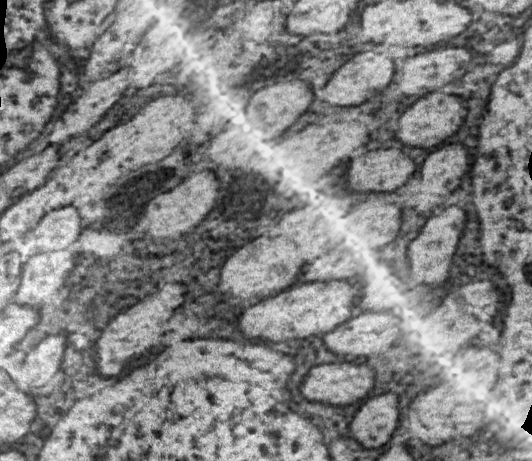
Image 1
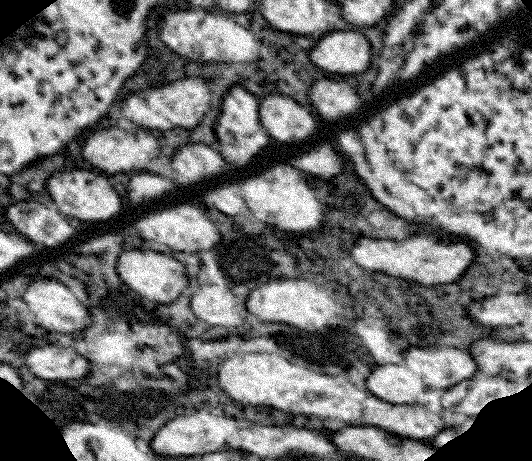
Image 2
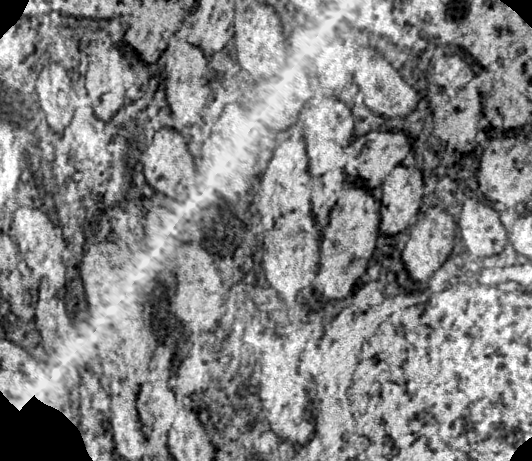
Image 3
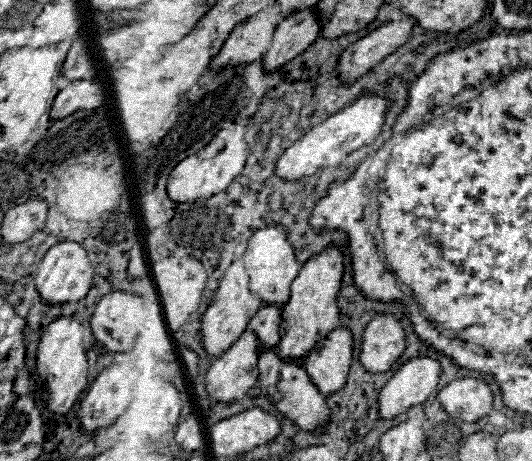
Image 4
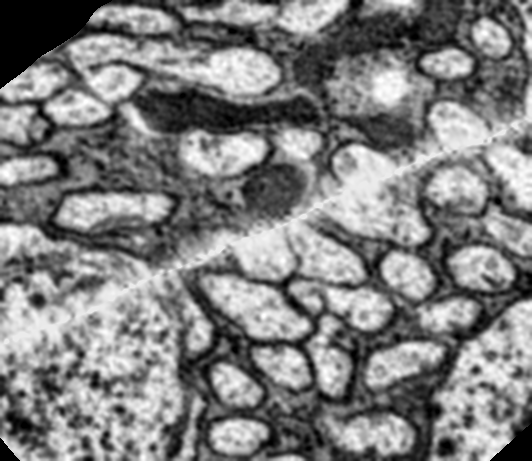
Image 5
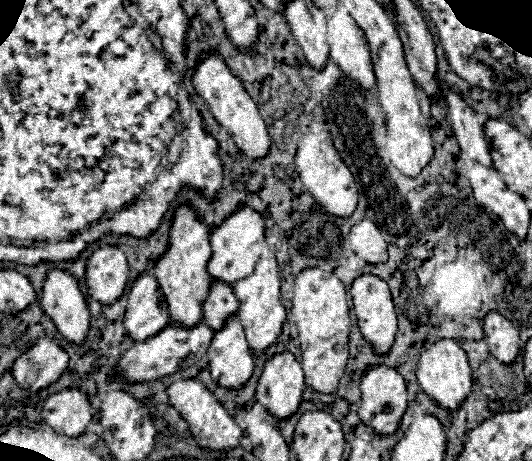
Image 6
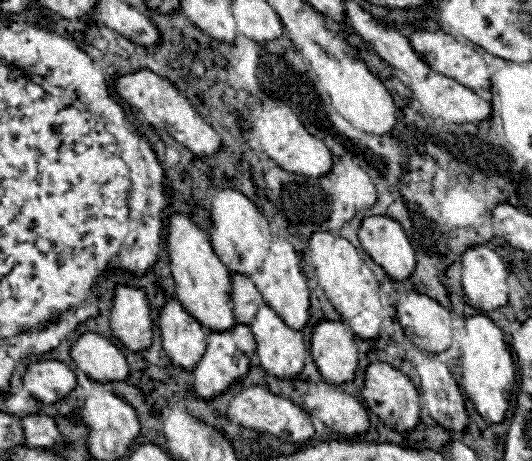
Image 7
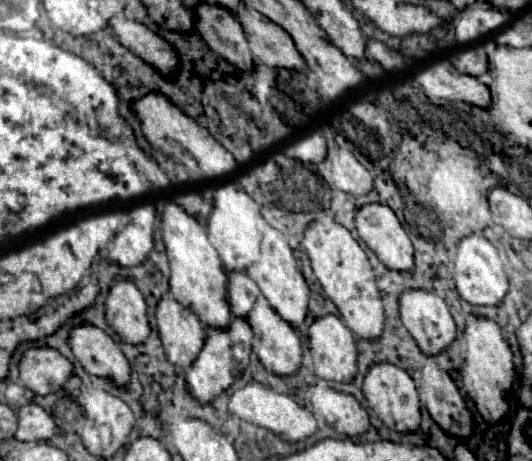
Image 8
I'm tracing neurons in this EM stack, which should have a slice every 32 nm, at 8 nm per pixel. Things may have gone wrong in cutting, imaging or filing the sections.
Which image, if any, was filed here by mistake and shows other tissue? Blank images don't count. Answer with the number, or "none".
none

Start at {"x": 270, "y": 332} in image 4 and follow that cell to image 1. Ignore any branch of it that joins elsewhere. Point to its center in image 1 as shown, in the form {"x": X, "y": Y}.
{"x": 335, "y": 265}

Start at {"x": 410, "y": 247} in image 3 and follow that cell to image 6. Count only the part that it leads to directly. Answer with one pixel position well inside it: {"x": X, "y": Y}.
{"x": 107, "y": 270}

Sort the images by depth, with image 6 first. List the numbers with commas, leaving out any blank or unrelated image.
6, 4, 8, 5, 7, 2, 1, 3

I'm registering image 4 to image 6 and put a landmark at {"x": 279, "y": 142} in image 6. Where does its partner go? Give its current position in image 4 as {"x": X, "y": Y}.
{"x": 265, "y": 160}

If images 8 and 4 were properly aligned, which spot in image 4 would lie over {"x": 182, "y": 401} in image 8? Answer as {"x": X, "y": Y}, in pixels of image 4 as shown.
{"x": 329, "y": 424}

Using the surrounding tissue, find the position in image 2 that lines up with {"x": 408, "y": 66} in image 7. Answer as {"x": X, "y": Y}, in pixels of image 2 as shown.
{"x": 242, "y": 436}

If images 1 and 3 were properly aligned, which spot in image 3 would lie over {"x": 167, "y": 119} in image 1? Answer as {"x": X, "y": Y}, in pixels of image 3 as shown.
{"x": 105, "y": 270}

